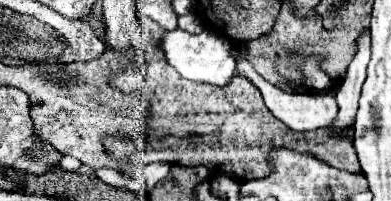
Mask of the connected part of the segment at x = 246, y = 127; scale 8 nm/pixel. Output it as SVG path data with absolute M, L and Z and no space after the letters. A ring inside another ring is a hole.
M138 20L138 24L138 32L142 32L146 40L144 54L148 62L148 76L144 96L152 104L152 118L148 120L148 126L166 138L166 152L158 152L158 160L186 168L206 166L218 172L236 174L244 180L258 180L270 172L268 154L274 148L290 148L296 152L310 152L318 156L318 160L324 160L340 170L360 170L352 140L324 136L324 128L314 132L290 130L266 108L260 90L246 78L236 74L224 88L184 80L174 68L170 68L170 64L166 64L166 56L160 56L160 50L156 48L164 30L152 20Z

